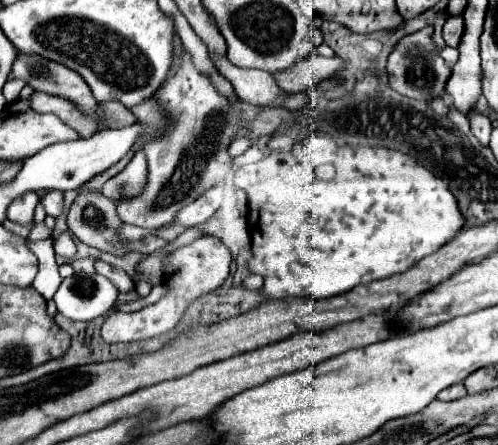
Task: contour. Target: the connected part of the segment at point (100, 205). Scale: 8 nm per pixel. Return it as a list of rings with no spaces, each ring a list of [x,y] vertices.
[[[82,188],[70,206],[66,222],[70,232],[80,242],[110,252],[114,256],[126,254],[124,242],[118,240],[116,234],[116,230],[122,224],[118,220],[116,206],[102,192]]]

